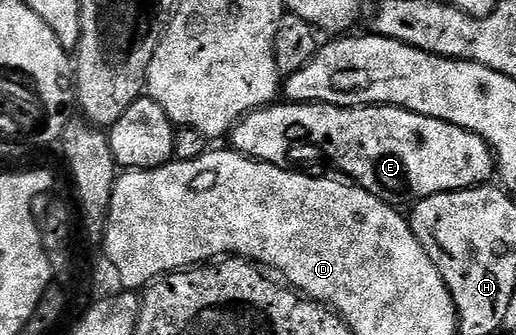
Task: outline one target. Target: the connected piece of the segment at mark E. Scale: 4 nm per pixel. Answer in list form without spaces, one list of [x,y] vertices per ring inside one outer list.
[[[280,104],[265,105],[236,122],[230,134],[231,148],[244,157],[283,166],[289,164],[292,145],[321,149],[345,173],[345,178],[389,203],[415,203],[430,195],[475,189],[491,182],[497,172],[492,149],[482,138],[442,119],[411,113],[397,105],[351,109],[337,105]]]

